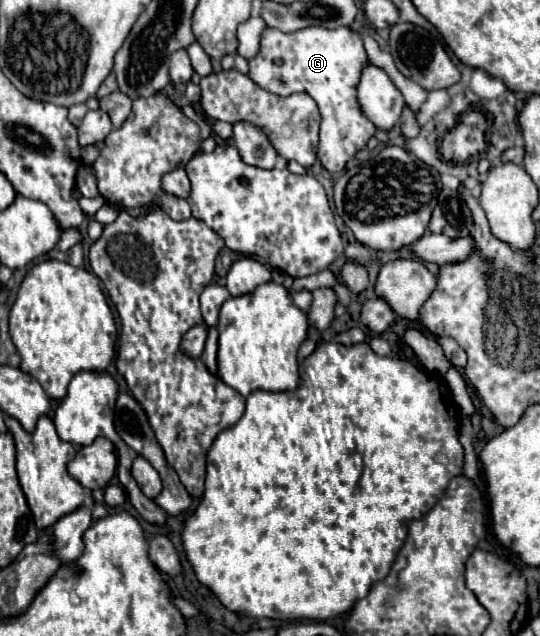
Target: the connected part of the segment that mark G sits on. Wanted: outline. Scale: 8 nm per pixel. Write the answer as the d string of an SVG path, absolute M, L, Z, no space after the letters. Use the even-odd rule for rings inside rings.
M264 28L260 50L250 60L248 76L268 92L288 96L292 92L306 90L316 100L322 114L318 160L328 172L336 174L344 170L346 162L360 152L368 138L378 130L362 112L356 98L360 70L366 60L368 56L362 46L362 38L358 32L352 32L352 28L302 28L290 34L280 32L278 28ZM276 60L282 64L276 64Z

